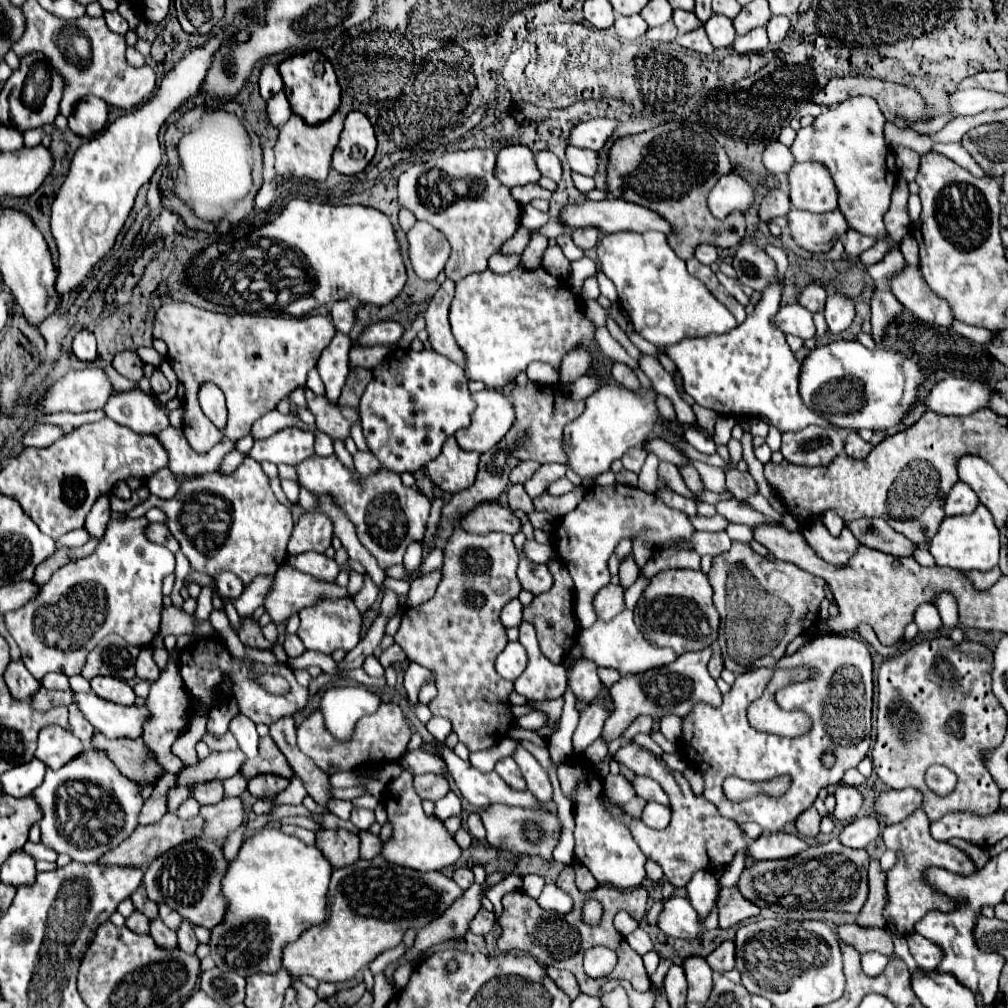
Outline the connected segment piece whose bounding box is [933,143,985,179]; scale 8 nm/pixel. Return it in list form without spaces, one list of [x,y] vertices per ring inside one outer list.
[[[937,143],[937,145],[933,145],[933,149],[937,151],[937,153],[943,153],[945,157],[949,157],[951,161],[955,161],[957,165],[961,165],[963,169],[967,169],[971,175],[975,175],[975,177],[985,177],[985,173],[983,173],[983,169],[975,163],[975,159],[961,147],[961,143]]]

